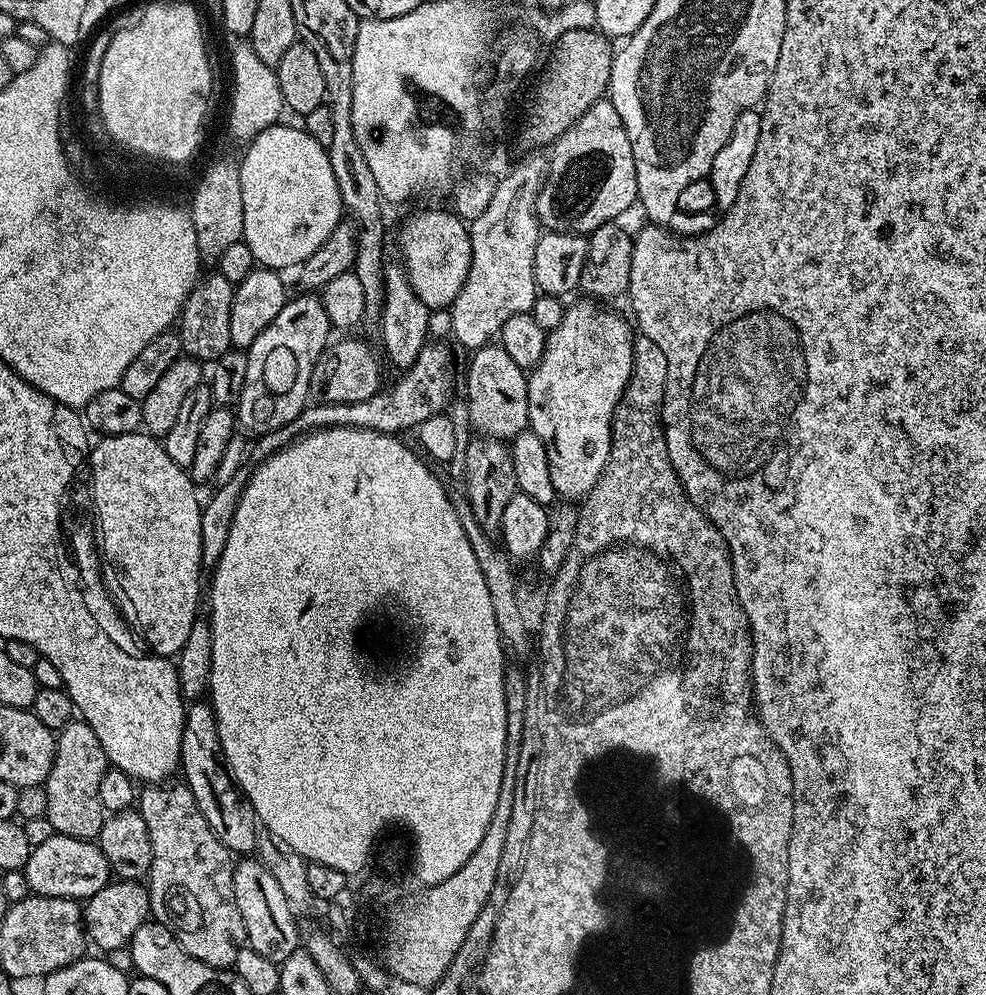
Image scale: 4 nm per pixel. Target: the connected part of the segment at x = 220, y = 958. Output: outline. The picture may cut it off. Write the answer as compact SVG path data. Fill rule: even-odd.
M183 782L145 787L138 796L138 810L150 830L152 868L146 887L151 915L176 935L191 956L215 968L231 969L246 944L232 885L233 853L210 830L210 822Z

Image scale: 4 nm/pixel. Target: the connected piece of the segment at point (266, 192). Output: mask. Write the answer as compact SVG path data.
M277 122L272 124L266 130L262 130L247 145L248 148L244 152L244 157L239 157L240 165L240 181L242 182L242 202L244 203L244 243L250 246L250 254L254 254L257 265L273 270L285 270L284 268L295 269L304 263L306 258L310 258L310 254L314 254L314 250L318 250L318 246L322 246L322 242L326 242L326 238L330 238L330 230L334 230L334 226L340 223L342 219L342 209L344 203L338 194L338 181L334 178L334 170L330 167L330 158L328 157L327 147L319 144L310 133L304 131L303 127L296 126L291 128L285 122Z

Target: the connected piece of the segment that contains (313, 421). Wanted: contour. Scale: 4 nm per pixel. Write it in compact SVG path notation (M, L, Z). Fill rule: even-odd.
M429 342L424 349L414 358L414 366L403 369L399 373L396 385L385 394L378 391L365 401L350 402L349 404L313 403L305 406L286 426L273 432L265 432L259 437L256 444L257 461L274 455L279 448L291 444L293 440L321 428L365 428L375 432L389 434L404 434L404 431L419 428L426 418L441 415L453 399L452 393L452 352L444 344Z

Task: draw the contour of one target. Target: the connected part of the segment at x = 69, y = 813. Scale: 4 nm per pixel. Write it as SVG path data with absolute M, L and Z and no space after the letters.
M74 718L65 728L59 729L52 769L43 783L48 807L46 815L53 833L90 841L99 837L106 813L102 802L98 802L98 786L109 767L106 750L102 750L98 734L94 734L86 721Z

